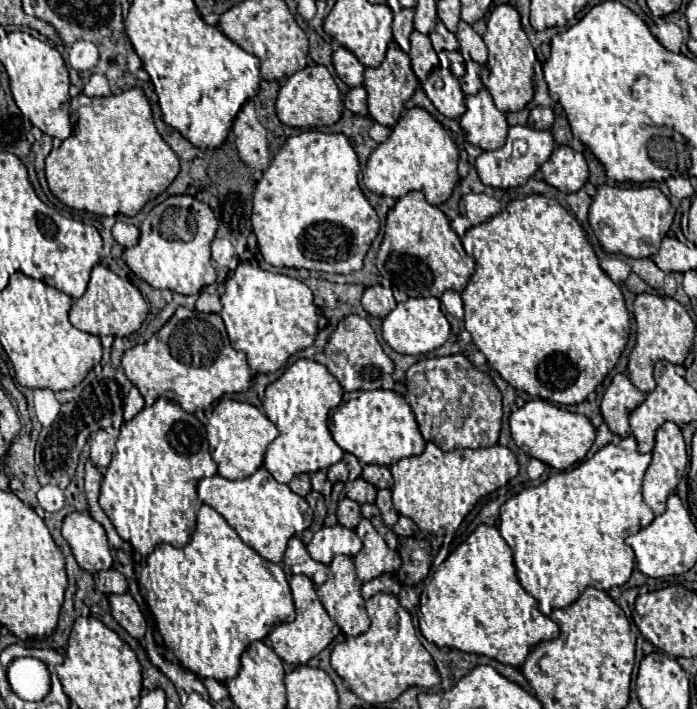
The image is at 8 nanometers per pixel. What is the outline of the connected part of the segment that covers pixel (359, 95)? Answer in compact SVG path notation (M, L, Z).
M362 86L358 88L350 88L350 92L344 98L344 106L348 110L352 110L354 114L360 116L368 116L368 106L366 106L366 90Z

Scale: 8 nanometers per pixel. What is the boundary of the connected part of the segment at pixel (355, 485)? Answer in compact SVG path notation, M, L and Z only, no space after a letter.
M356 478L348 484L346 496L358 504L366 504L366 502L372 504L376 500L376 488L370 482L366 482L364 478Z

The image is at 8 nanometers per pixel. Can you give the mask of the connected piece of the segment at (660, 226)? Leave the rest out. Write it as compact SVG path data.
M602 184L590 206L590 226L596 234L596 238L600 240L602 250L608 254L624 254L628 258L654 256L660 248L660 240L670 230L672 220L674 220L674 212L672 212L670 200L656 186L608 186L608 184Z

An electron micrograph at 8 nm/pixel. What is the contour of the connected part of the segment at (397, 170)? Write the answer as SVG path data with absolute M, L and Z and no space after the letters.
M412 108L398 120L390 138L370 154L362 176L364 186L376 194L402 198L410 190L418 190L432 206L446 202L458 180L458 148L448 130L424 108Z

